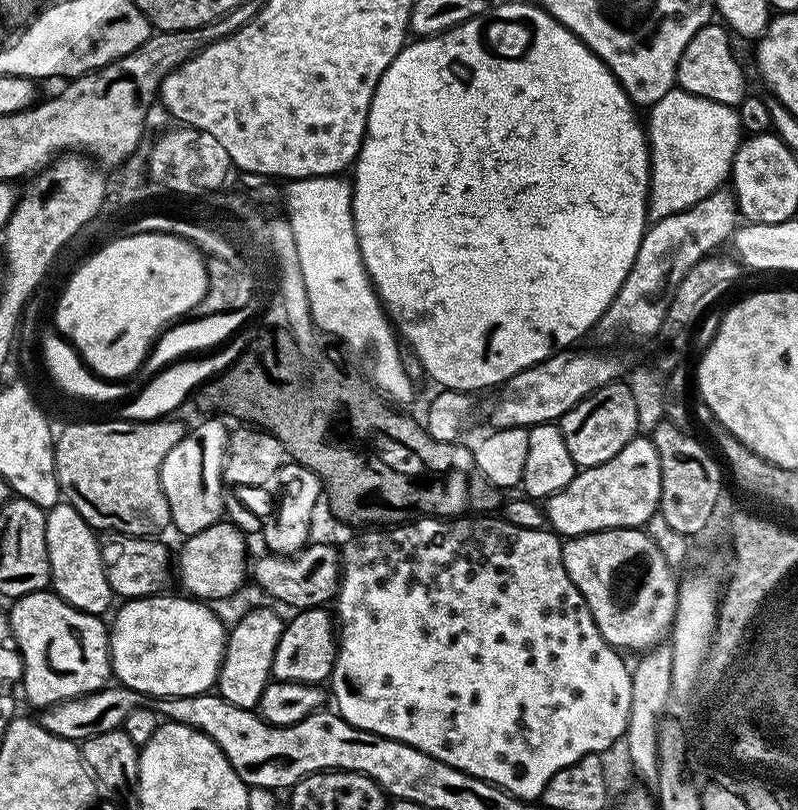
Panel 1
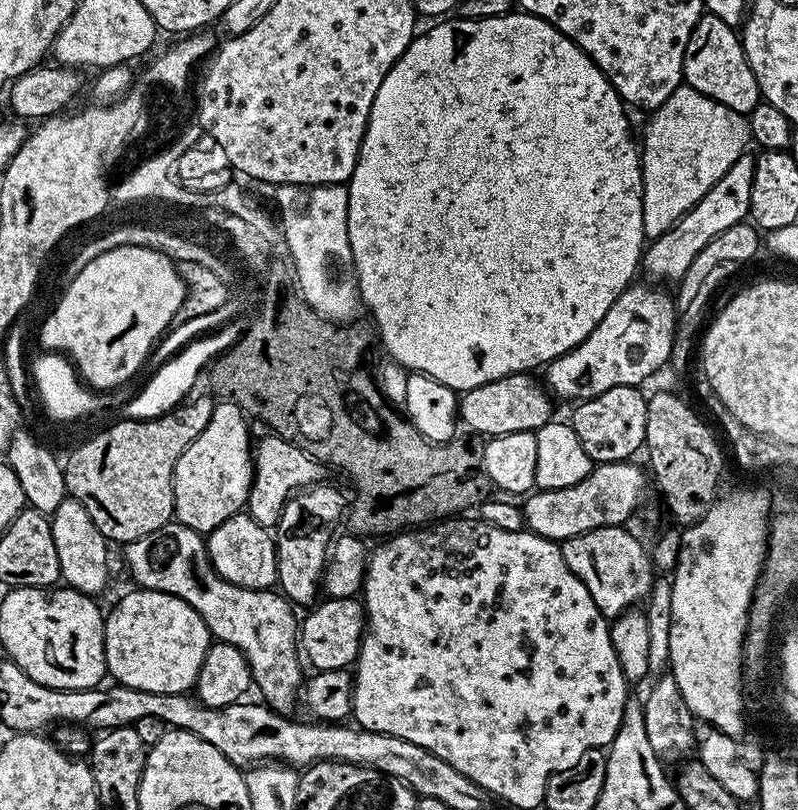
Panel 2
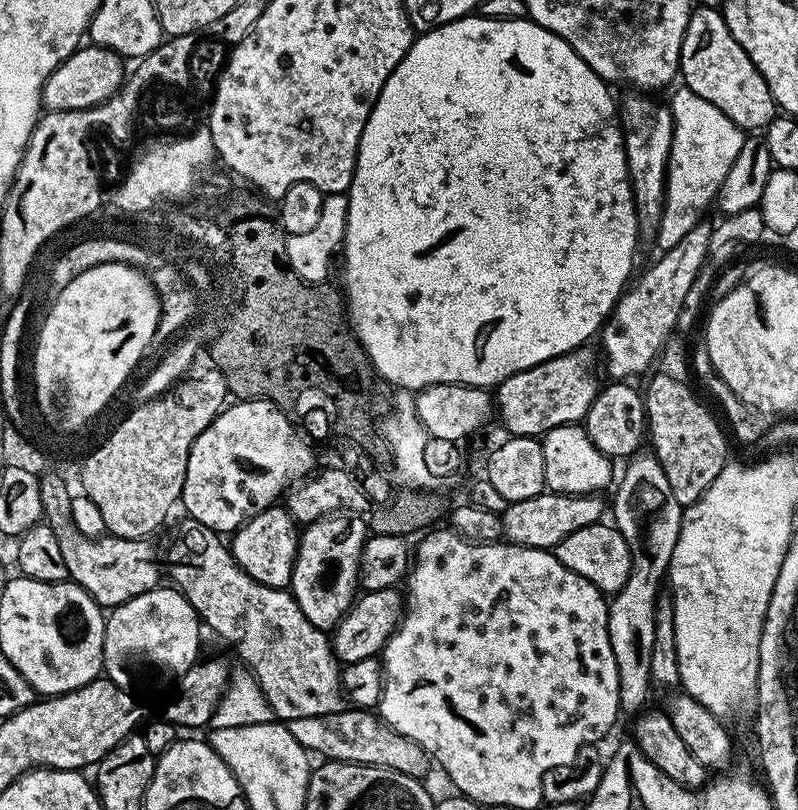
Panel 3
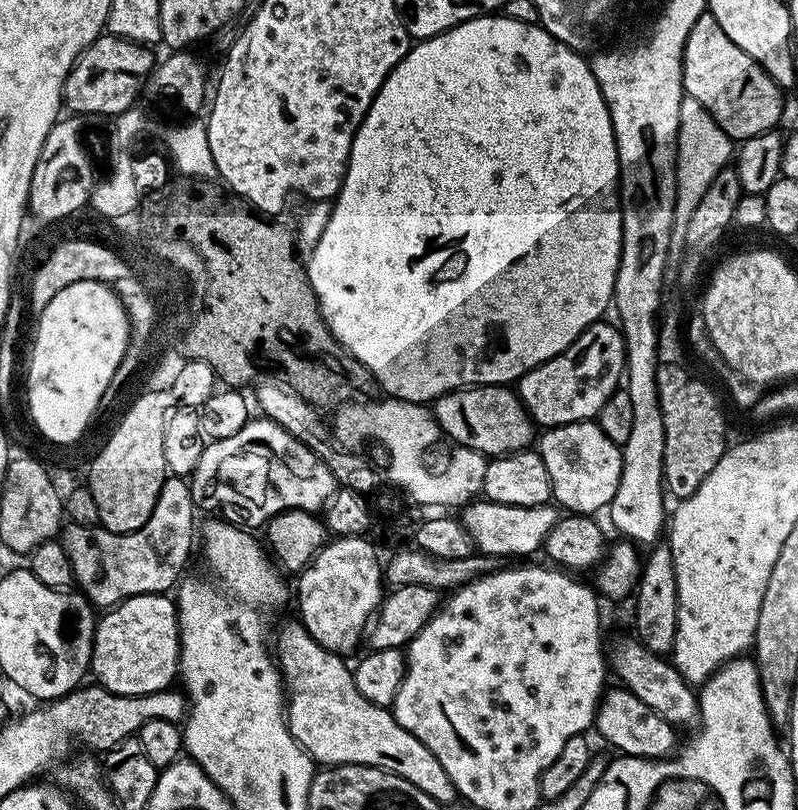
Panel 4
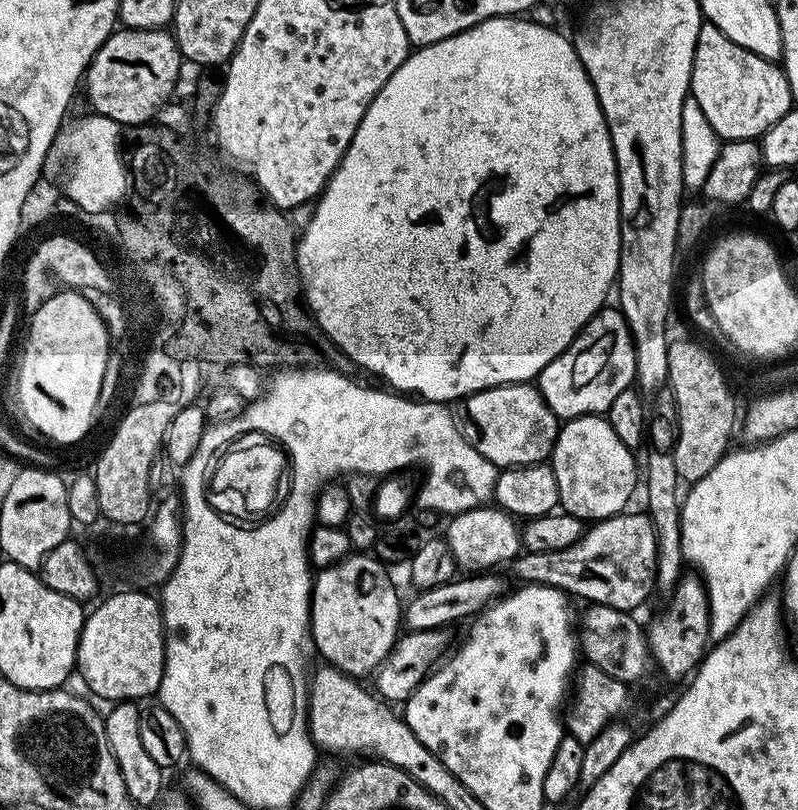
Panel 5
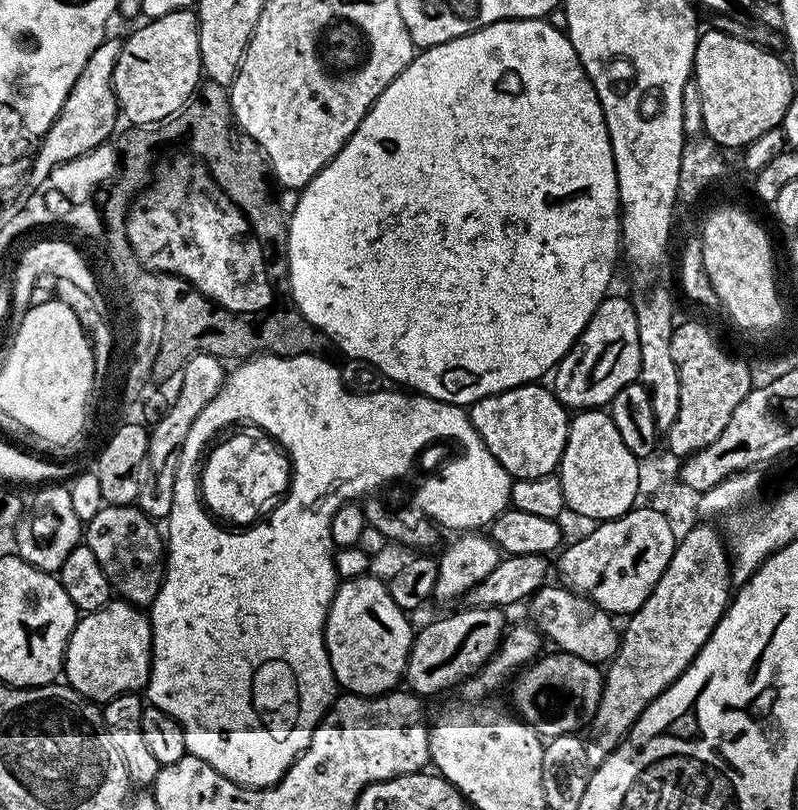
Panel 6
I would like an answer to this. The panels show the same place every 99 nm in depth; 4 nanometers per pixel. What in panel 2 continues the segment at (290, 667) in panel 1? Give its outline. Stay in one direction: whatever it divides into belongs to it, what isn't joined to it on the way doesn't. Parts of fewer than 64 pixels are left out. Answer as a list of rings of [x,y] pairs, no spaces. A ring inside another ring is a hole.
[[[356,596],[324,598],[312,610],[305,620],[303,617],[298,628],[298,648],[303,659],[307,663],[309,660],[313,664],[311,667],[317,672],[355,665],[356,658],[360,655],[360,644],[364,641],[366,627],[363,603]]]

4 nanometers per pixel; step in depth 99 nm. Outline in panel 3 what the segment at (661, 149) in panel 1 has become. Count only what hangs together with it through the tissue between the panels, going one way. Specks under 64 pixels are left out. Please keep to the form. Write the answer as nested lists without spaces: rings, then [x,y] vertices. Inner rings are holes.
[[[683,86],[670,99],[672,110],[672,145],[670,146],[670,158],[668,159],[668,190],[664,198],[664,212],[656,228],[654,242],[658,244],[659,251],[665,252],[673,249],[690,232],[694,225],[703,219],[703,212],[706,208],[714,204],[719,197],[720,187],[726,182],[726,174],[734,166],[734,158],[742,150],[746,139],[745,129],[740,128],[718,106],[713,106],[711,102],[706,102],[706,98],[698,98],[694,90]]]

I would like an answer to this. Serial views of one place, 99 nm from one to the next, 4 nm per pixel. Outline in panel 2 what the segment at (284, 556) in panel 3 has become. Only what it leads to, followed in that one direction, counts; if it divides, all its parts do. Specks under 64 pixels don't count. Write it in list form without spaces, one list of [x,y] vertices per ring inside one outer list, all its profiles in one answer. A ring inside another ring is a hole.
[[[241,510],[226,518],[213,532],[207,533],[206,543],[212,568],[226,582],[261,590],[271,589],[277,583],[278,558],[273,533],[260,525],[247,511]]]

